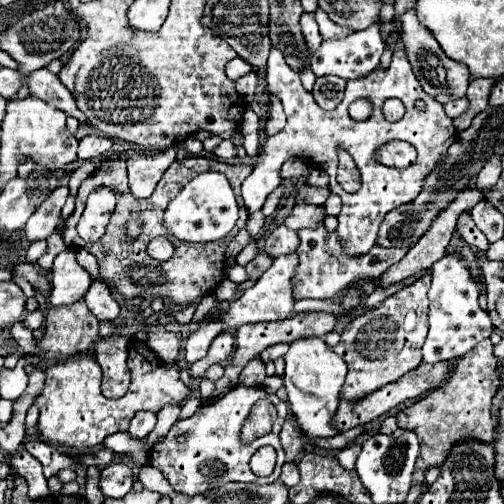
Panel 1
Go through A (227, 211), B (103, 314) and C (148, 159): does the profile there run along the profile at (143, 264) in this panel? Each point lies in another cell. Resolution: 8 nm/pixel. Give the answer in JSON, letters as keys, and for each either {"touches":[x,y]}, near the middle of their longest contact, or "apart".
{"A":{"touches":[180,189]},"B":{"touches":[108,286]},"C":{"touches":[153,190]}}

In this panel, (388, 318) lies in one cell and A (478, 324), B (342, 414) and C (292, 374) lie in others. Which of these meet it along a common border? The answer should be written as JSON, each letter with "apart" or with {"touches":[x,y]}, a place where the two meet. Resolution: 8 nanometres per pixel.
{"A":{"touches":[427,316]},"B":{"touches":[381,386]},"C":{"touches":[346,366]}}

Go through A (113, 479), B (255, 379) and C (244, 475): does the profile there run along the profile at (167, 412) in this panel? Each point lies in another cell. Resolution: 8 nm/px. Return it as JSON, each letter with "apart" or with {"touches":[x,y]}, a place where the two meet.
{"A":"apart","B":"apart","C":{"touches":[165,436]}}

